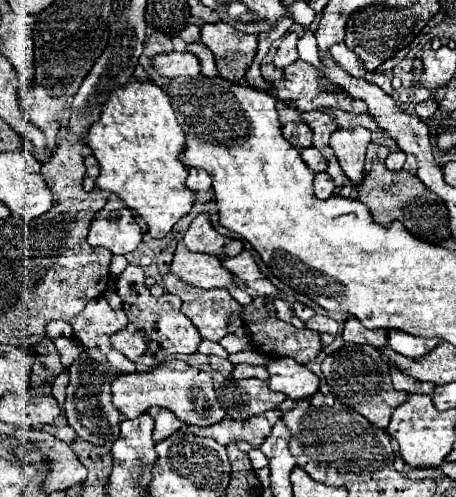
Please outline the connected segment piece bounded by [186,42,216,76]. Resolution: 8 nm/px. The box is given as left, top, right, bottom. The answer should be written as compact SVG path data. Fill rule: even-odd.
M202 42L186 44L186 50L192 52L192 54L200 60L200 66L202 66L202 74L204 74L204 76L216 76L216 62L214 62L214 56L212 56L212 52L210 52Z

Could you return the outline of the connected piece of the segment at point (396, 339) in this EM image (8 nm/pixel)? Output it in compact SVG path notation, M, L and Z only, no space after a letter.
M396 330L388 332L388 346L394 352L410 356L410 358L428 354L430 350L434 350L438 346L438 342L440 340L436 340L436 338L418 338L418 336L408 336L406 332L396 332Z

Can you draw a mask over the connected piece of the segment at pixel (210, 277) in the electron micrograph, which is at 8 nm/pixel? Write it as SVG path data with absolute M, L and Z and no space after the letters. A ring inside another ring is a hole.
M180 242L174 254L170 272L178 274L184 282L200 288L226 288L236 300L246 306L252 302L250 294L234 284L234 276L222 266L218 256L212 254L194 254Z

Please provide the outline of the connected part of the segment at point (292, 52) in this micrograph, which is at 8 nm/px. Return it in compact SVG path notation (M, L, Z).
M290 32L290 34L286 34L282 38L282 44L280 44L280 48L278 48L276 56L274 56L274 66L276 68L282 68L284 70L286 66L290 66L290 64L294 64L298 60L296 42L298 42L298 36L294 32Z

